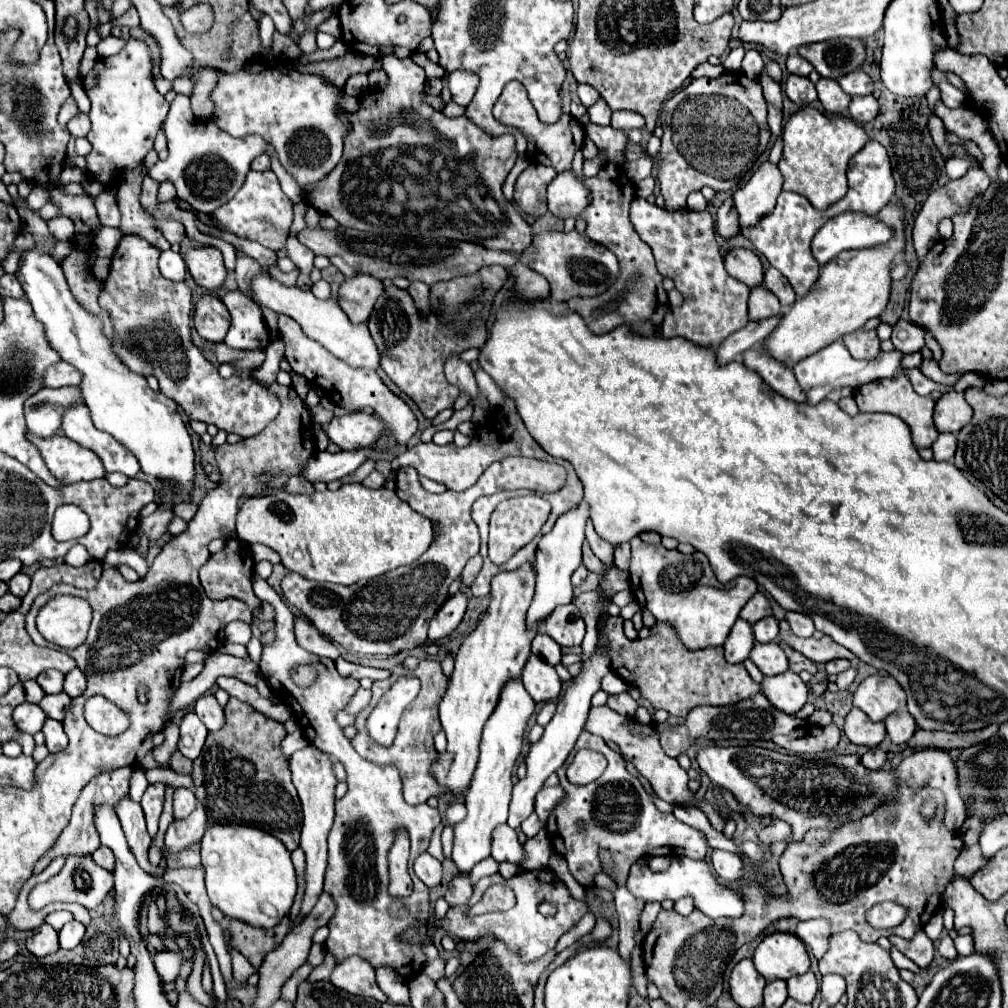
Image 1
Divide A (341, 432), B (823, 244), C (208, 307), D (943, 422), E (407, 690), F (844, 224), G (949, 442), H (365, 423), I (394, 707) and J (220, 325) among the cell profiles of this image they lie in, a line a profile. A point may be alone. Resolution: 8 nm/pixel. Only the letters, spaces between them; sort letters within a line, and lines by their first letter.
A H
B F
C J
D
E I
G

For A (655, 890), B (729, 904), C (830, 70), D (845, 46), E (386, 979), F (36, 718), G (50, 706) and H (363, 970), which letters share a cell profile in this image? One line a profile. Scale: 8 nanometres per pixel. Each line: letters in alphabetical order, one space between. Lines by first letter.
A B
C D
E
F
G
H

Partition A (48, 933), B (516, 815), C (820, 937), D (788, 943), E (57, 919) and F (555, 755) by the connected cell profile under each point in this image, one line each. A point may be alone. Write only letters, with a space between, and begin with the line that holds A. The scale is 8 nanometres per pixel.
A
B F
C
D
E

